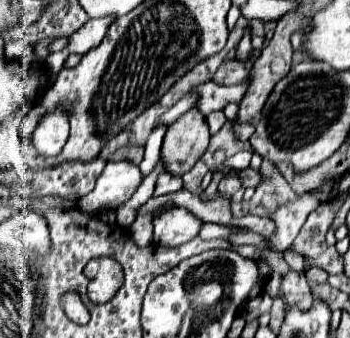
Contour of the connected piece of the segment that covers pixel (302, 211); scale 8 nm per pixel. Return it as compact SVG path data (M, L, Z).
M299 196L295 202L287 202L283 204L275 214L273 220L277 224L277 234L273 238L269 238L271 248L285 252L291 242L295 240L295 236L299 234L299 228L303 226L305 218L309 216L311 210L315 210L321 204L321 200L313 198L313 196Z

